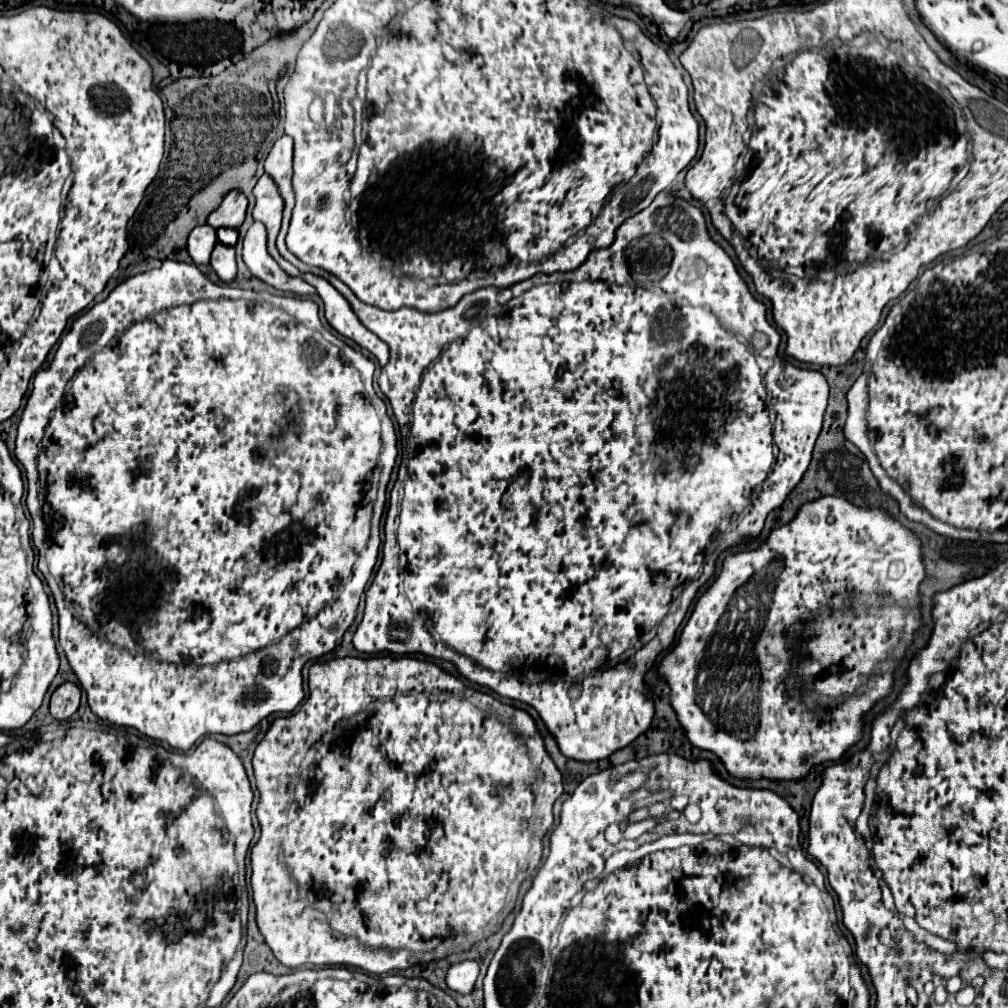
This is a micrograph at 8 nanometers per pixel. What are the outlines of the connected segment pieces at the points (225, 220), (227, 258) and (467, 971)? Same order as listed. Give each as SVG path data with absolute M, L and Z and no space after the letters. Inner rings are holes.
M228 191L228 195L224 195L220 207L216 207L216 211L212 211L208 215L208 225L212 225L214 229L220 229L220 227L232 227L232 229L238 229L244 221L244 215L246 215L246 207L248 207L248 199L242 191Z
M216 243L214 251L212 251L212 259L210 259L212 269L216 271L216 275L224 281L230 283L236 277L236 259L234 259L234 247L228 247L224 243Z
M462 961L462 963L452 965L446 971L448 987L462 993L462 995L466 995L474 989L476 977L478 977L478 963L476 961Z

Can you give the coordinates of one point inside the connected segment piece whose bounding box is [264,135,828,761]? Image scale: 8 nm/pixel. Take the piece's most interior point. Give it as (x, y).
(555, 504)

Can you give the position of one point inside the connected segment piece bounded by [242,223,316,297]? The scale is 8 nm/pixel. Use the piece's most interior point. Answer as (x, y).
(257, 259)

